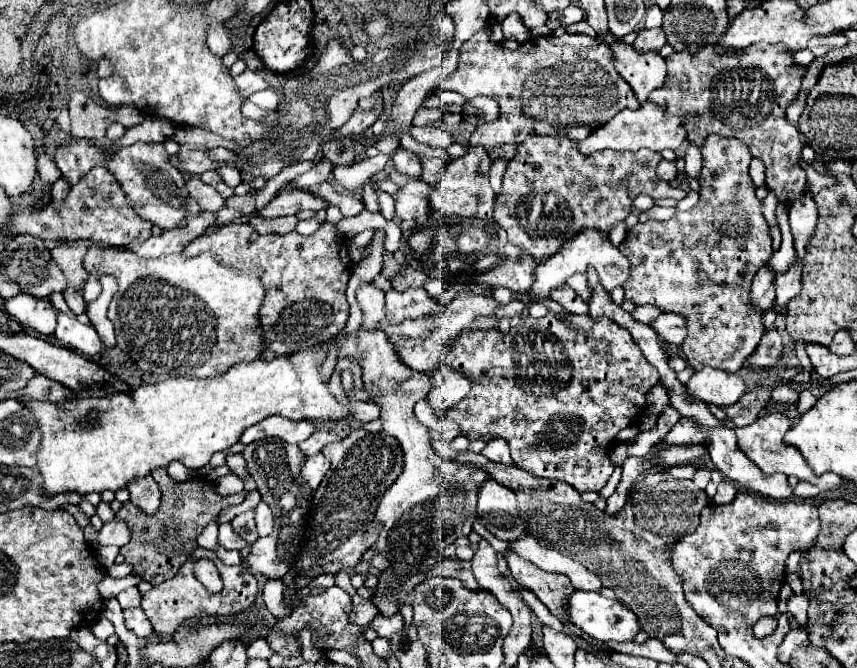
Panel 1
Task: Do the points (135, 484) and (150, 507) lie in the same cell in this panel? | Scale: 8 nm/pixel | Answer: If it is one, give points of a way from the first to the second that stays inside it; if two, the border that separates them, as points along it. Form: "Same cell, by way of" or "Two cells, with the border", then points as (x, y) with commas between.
Same cell, by way of (144, 496)

